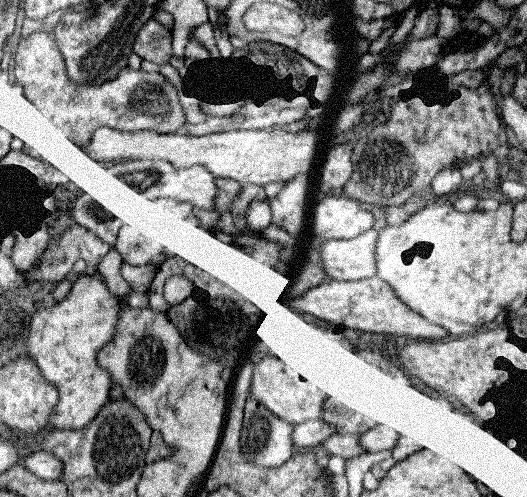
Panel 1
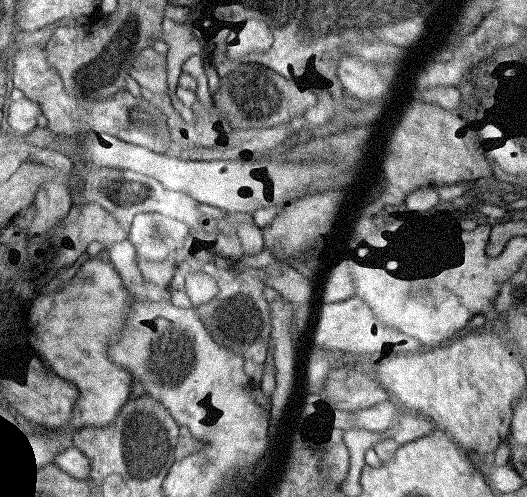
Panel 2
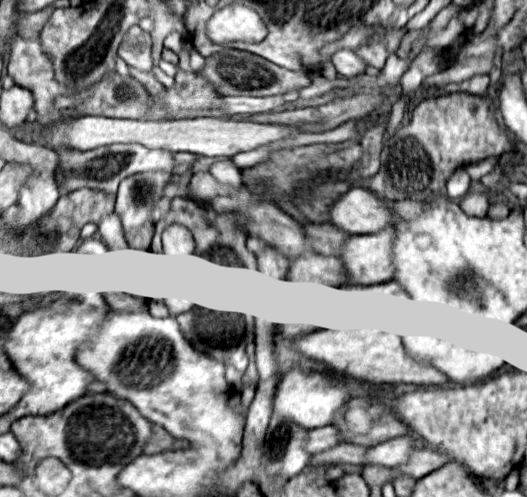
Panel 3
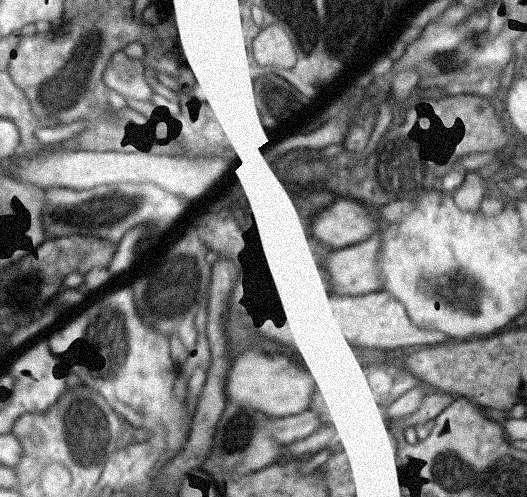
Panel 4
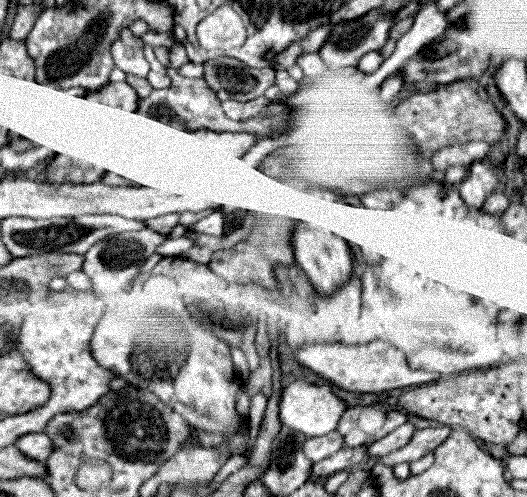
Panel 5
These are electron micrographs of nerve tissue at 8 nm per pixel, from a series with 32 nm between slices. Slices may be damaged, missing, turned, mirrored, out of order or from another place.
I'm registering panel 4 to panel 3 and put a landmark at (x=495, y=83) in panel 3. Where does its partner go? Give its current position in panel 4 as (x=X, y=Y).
(x=505, y=88)

